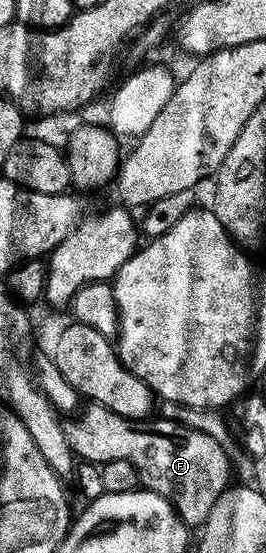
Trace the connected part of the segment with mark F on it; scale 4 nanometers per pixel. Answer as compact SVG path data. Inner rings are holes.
M90 402L73 418L67 419L65 426L68 442L79 461L99 466L121 460L132 462L132 466L136 466L139 485L147 492L155 492L163 496L174 508L174 513L186 523L187 529L201 529L208 514L212 514L212 506L216 506L218 499L224 495L227 488L231 487L232 469L226 449L222 448L216 439L210 438L208 434L190 429L176 421L161 418L129 420L104 406Z

